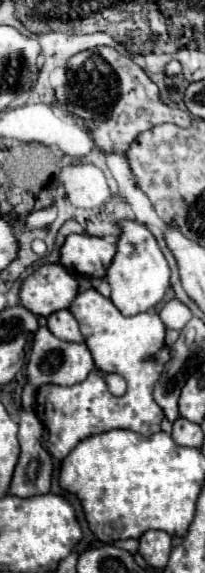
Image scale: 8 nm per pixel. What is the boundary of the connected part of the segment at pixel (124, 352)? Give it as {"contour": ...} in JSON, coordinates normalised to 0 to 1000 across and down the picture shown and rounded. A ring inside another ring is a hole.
{"contour":[[[463,504],[395,508],[337,543],[385,564],[405,564],[405,588],[454,620],[463,640],[522,651],[580,651],[620,665],[620,682],[610,689],[561,693],[473,647],[444,647],[405,668],[366,668],[346,675],[210,672],[180,689],[171,721],[239,749],[239,766],[220,770],[229,787],[298,805],[376,780],[385,770],[444,759],[522,756],[541,749],[629,749],[688,759],[785,752],[805,724],[746,696],[746,672],[776,661],[795,637],[717,630],[717,623],[785,613],[805,602],[805,567],[776,550],[756,543],[707,543],[610,553],[532,518],[502,518]]]}

